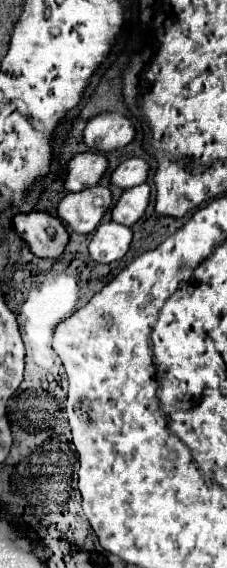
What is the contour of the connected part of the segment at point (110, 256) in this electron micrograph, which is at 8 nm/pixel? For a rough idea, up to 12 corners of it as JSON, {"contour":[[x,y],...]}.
{"contour":[[115,222],[101,224],[89,242],[99,264],[129,250],[133,232]]}

